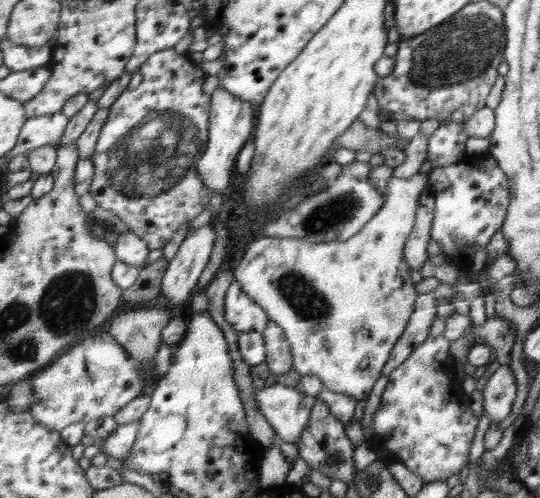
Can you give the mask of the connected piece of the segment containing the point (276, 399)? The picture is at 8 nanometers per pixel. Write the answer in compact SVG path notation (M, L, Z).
M278 383L268 388L254 389L252 393L255 395L257 408L273 426L279 442L297 443L309 422L311 409L315 402L314 398L305 397L296 388Z

